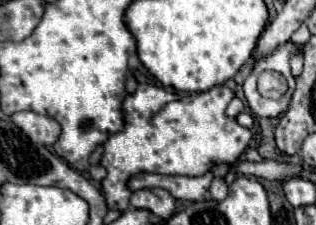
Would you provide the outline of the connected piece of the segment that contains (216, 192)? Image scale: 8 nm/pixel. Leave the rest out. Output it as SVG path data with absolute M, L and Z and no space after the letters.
M215 178L211 182L211 186L209 186L209 194L211 194L211 200L213 202L223 200L227 196L227 184L225 184L225 180L223 178Z

